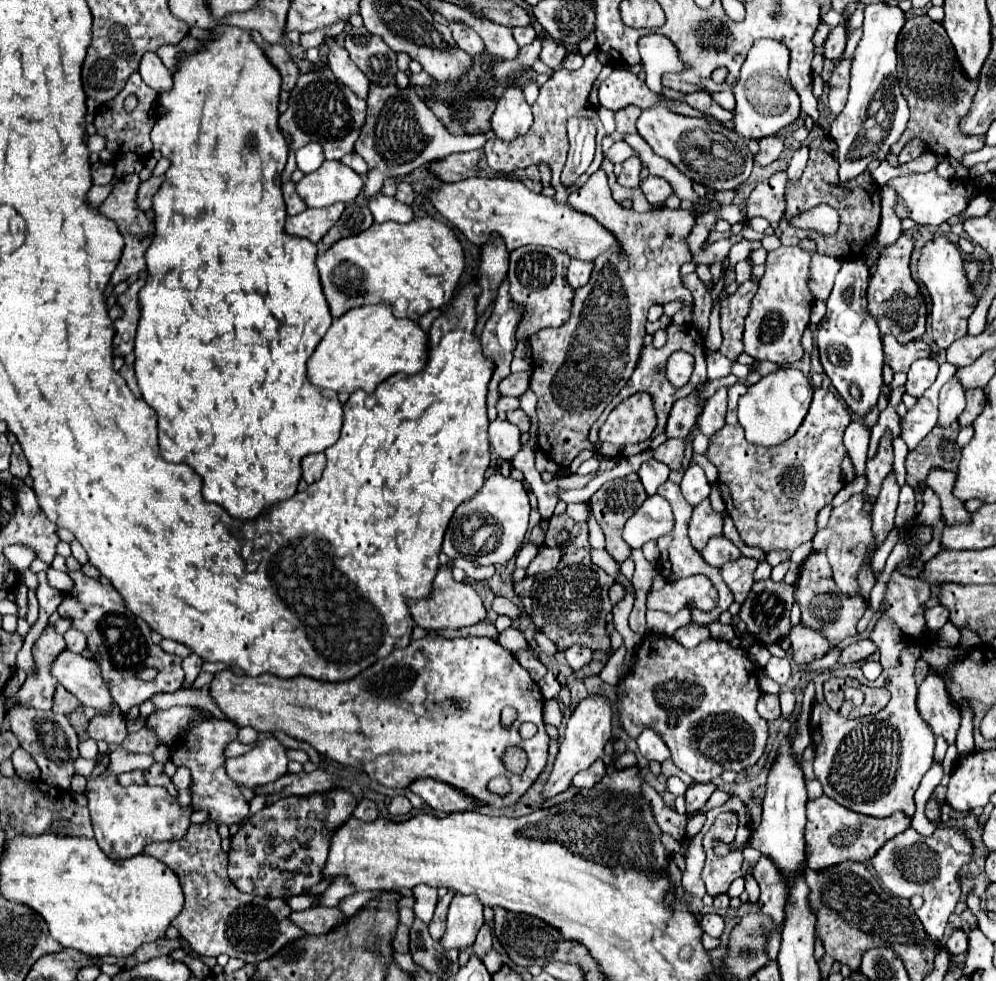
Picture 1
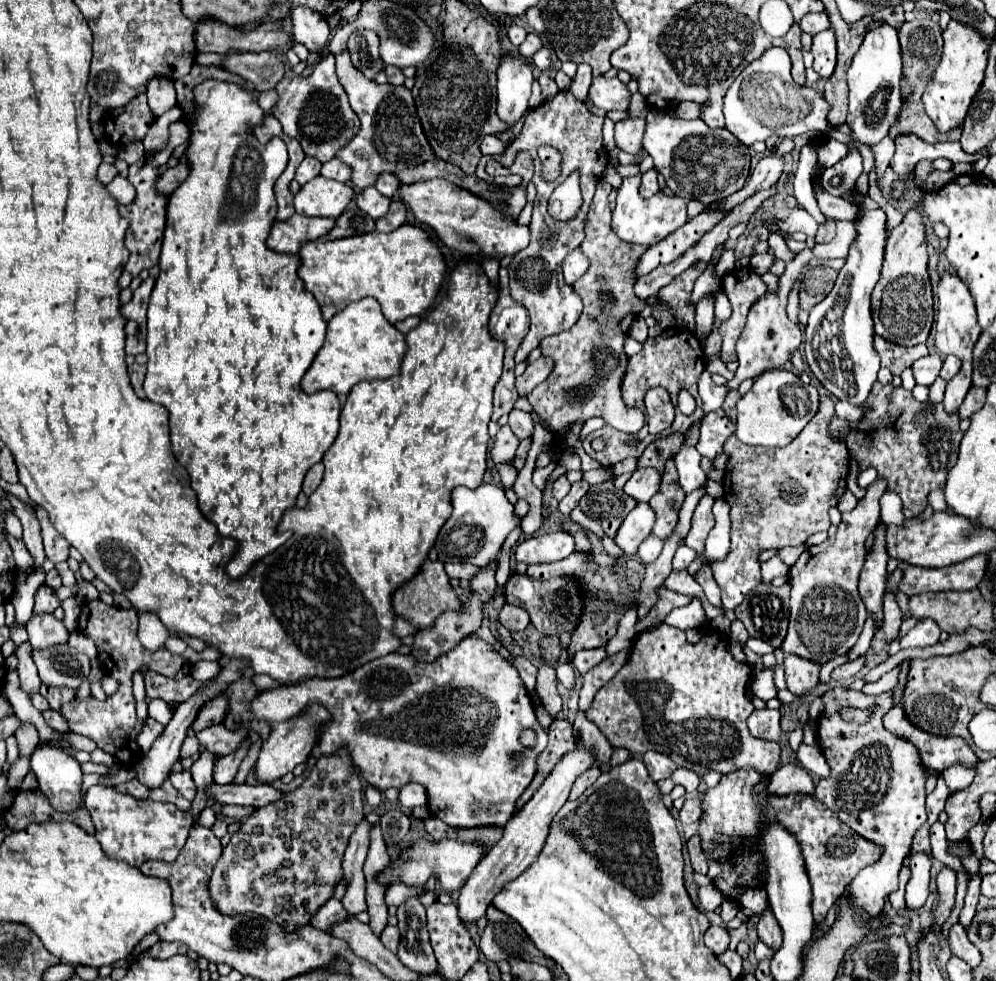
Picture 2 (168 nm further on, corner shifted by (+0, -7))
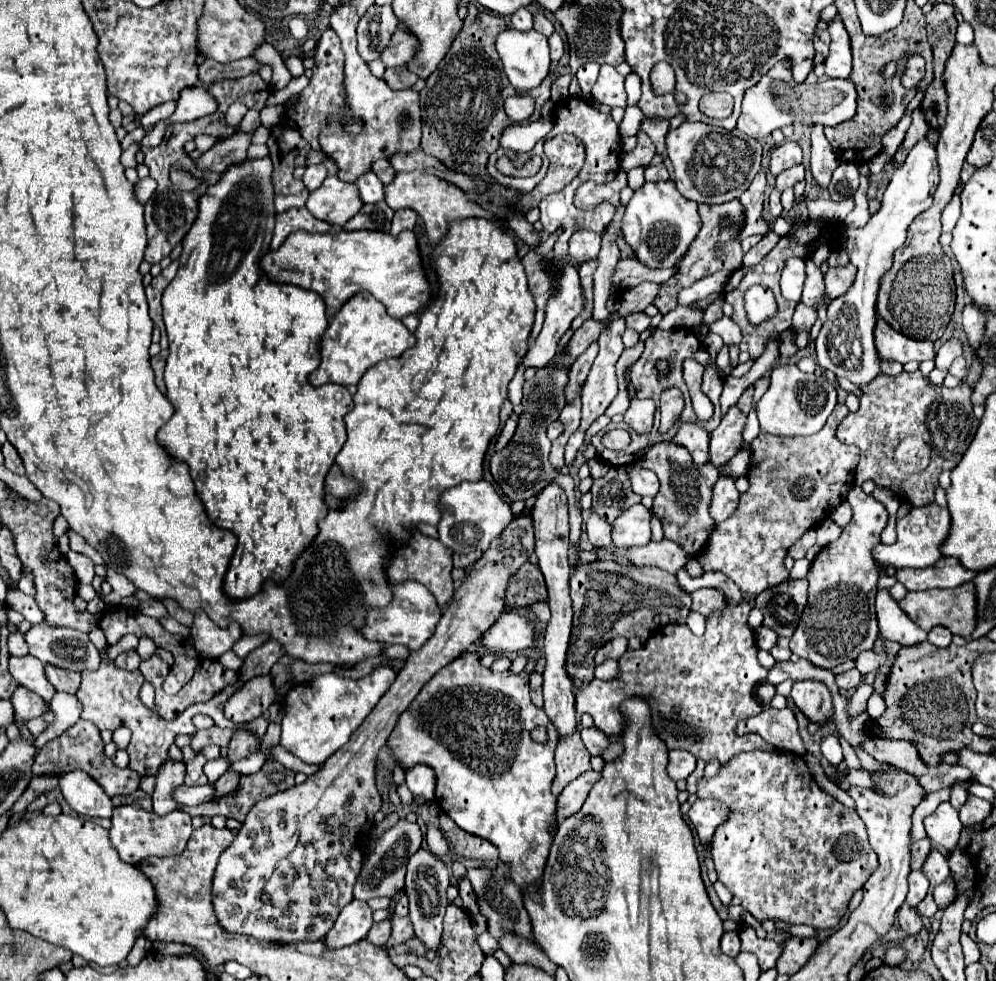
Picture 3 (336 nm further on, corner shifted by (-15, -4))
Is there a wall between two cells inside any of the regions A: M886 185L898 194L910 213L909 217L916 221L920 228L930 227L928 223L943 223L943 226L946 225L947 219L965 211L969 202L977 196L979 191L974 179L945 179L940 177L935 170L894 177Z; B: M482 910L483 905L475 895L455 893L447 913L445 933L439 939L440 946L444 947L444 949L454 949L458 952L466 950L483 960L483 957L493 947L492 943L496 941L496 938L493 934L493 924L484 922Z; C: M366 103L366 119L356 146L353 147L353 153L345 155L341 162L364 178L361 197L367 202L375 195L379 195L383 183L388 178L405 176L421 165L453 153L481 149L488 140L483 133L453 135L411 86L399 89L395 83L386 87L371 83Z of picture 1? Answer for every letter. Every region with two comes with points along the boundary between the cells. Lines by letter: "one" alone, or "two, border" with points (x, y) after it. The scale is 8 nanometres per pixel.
A: one
B: two, border (483, 921), (472, 943), (472, 952)
C: two, border (353, 152), (367, 165), (364, 179)

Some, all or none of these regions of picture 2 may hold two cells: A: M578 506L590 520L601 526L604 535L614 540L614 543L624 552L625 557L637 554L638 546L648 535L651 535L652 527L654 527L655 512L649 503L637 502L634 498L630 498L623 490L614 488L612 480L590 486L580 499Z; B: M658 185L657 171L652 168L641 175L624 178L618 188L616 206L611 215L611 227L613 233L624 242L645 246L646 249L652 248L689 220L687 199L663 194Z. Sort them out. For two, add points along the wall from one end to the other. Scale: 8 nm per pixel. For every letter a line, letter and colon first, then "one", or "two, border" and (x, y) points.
A: two, border (638, 502), (620, 522), (613, 535), (613, 539)
B: two, border (641, 175), (638, 192), (643, 197), (647, 198), (660, 191)

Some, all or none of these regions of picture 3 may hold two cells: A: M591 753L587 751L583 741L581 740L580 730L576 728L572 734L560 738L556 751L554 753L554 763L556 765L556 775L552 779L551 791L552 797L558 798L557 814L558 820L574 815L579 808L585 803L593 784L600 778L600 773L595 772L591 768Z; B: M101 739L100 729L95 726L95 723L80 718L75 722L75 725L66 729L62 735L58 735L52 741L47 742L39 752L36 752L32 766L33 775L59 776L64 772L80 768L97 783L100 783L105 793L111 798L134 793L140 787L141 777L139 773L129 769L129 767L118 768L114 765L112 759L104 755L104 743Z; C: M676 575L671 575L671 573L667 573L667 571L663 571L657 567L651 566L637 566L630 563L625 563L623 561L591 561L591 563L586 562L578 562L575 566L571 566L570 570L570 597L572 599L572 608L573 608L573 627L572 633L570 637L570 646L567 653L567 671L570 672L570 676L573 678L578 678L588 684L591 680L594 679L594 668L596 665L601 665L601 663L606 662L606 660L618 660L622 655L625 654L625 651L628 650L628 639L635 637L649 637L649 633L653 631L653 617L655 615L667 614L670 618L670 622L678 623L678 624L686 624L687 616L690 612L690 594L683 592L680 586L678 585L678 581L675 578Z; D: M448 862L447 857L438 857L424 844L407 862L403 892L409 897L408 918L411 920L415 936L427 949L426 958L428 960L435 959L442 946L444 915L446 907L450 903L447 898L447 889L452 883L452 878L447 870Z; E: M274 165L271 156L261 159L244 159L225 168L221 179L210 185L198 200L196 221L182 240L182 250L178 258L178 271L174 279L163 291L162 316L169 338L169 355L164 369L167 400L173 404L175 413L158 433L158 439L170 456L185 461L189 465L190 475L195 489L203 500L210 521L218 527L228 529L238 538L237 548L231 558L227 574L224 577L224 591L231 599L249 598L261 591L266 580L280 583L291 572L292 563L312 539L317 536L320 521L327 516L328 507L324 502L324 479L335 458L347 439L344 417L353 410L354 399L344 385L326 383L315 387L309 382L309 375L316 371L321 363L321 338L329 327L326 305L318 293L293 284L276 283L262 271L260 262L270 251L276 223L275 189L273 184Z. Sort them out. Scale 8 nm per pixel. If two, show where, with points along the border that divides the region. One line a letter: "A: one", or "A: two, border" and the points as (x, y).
A: two, border (591, 770), (589, 769), (579, 774), (558, 797)
B: one
C: two, border (627, 639), (622, 636), (616, 636), (605, 642), (594, 653), (593, 661), (596, 664)
D: one
E: one

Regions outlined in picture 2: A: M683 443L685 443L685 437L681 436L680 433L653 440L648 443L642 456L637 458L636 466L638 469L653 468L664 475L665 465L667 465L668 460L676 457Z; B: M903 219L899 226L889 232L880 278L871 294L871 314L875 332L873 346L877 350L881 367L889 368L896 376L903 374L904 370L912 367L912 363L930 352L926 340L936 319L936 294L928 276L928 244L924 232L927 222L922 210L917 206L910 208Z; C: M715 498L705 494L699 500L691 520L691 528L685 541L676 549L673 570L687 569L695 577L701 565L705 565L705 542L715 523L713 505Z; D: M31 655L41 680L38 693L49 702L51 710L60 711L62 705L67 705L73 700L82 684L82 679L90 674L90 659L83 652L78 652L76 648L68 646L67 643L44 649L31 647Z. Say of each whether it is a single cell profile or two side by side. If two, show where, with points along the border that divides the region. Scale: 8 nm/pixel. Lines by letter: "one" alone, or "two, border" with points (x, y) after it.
A: one
B: two, border (875, 335), (877, 334), (906, 346), (925, 343)
C: two, border (682, 543), (690, 547), (697, 556), (690, 563), (688, 569)
D: two, border (41, 683), (54, 686), (69, 686), (75, 691)

